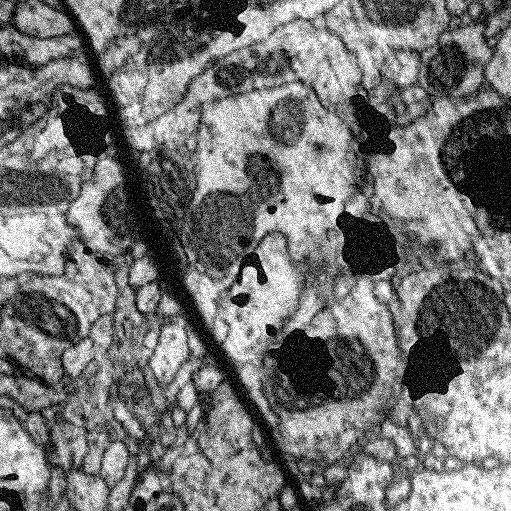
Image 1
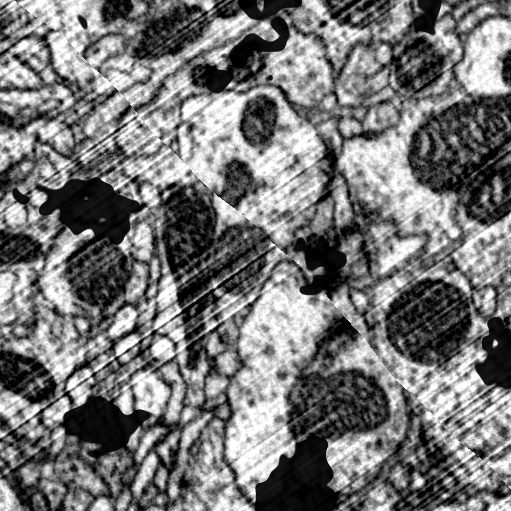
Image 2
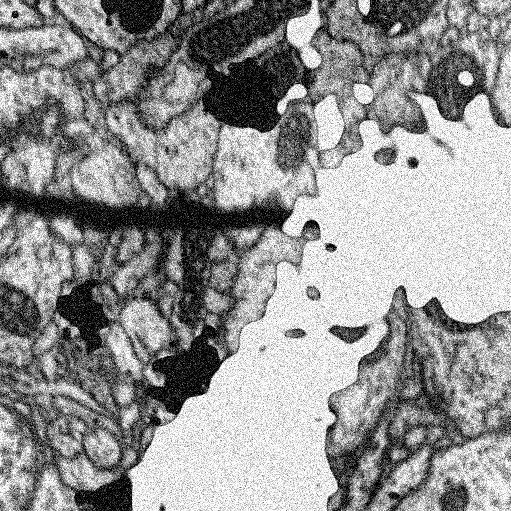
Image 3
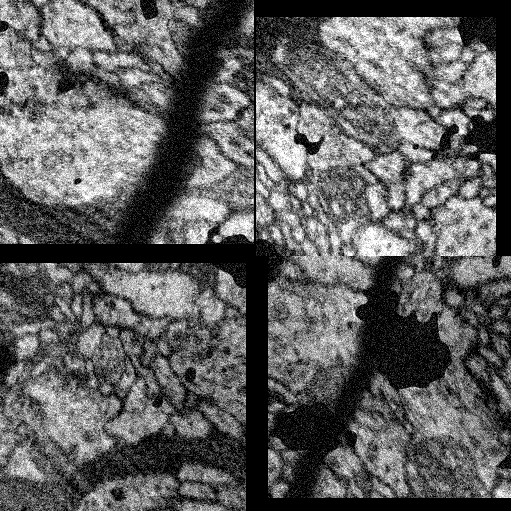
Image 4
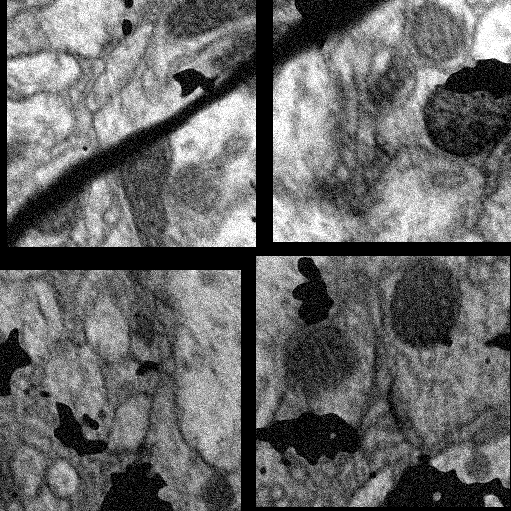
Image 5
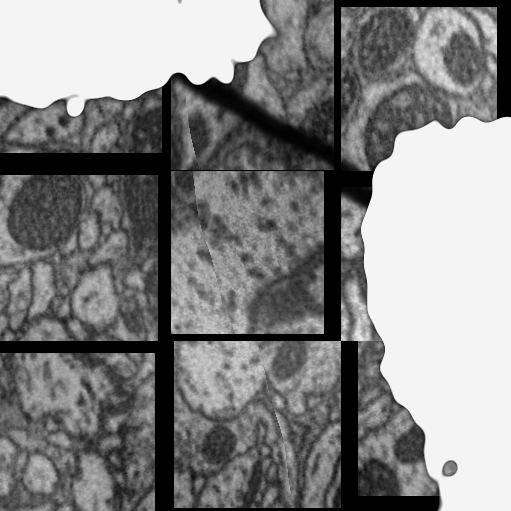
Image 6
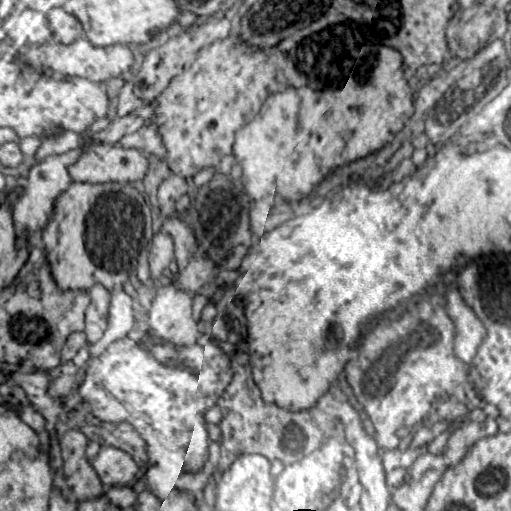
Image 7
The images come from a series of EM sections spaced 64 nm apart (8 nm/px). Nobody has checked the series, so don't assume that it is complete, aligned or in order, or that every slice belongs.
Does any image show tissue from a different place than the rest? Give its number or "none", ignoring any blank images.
4

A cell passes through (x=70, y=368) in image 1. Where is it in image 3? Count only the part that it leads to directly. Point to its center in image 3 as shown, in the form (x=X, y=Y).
(x=49, y=340)

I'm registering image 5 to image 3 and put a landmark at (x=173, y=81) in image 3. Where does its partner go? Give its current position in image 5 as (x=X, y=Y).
(x=150, y=66)

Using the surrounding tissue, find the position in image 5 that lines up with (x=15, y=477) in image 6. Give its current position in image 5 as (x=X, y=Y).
(x=40, y=482)

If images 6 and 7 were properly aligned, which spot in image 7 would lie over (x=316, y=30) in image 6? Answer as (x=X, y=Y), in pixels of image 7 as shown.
(x=455, y=32)

